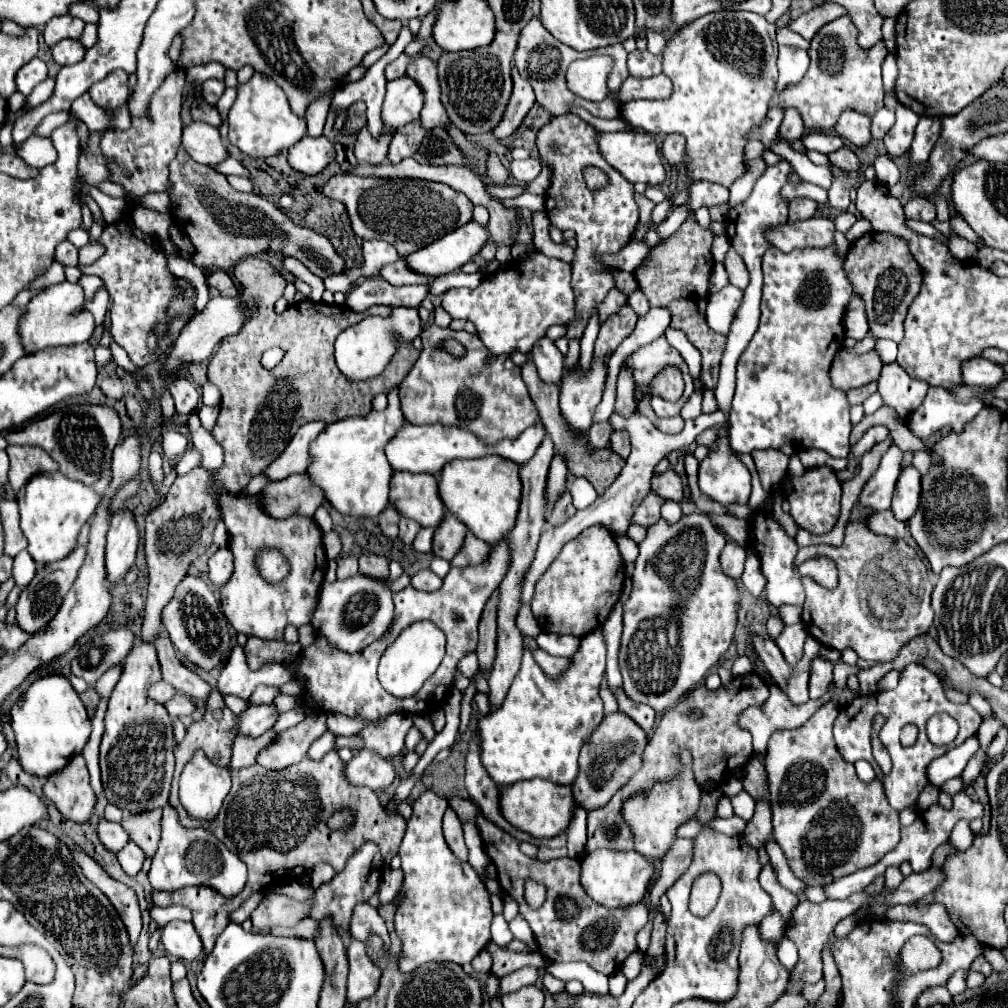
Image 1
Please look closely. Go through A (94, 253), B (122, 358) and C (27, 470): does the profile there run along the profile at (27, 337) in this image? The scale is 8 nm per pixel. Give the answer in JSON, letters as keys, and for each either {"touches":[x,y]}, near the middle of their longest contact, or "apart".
{"A":"apart","B":"apart","C":"apart"}

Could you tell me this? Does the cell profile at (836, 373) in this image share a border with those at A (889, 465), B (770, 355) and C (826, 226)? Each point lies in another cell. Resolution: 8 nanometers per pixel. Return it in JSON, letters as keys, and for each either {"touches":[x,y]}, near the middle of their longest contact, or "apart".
{"A":"apart","B":{"touches":[829,372]},"C":"apart"}

